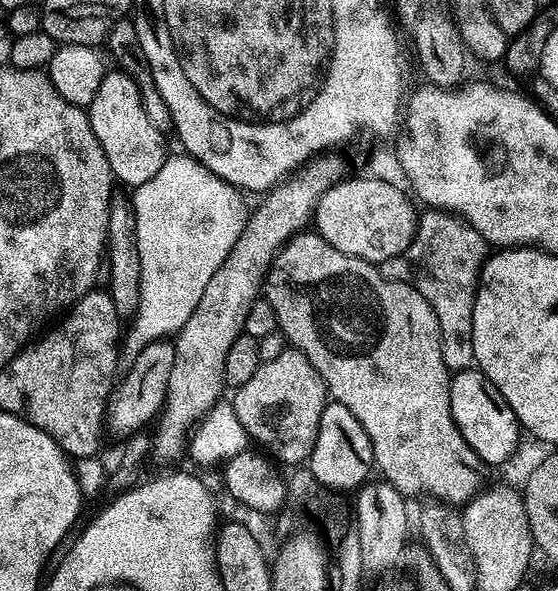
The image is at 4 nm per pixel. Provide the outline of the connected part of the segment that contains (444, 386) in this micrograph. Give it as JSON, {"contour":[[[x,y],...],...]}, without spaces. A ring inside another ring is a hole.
{"contour":[[[301,231],[276,250],[272,265],[269,266],[268,274],[262,282],[262,297],[263,300],[270,303],[270,307],[274,307],[276,324],[279,332],[284,334],[285,342],[302,355],[306,355],[306,359],[310,359],[310,363],[314,363],[314,371],[318,371],[318,375],[322,375],[322,379],[326,383],[329,398],[342,403],[342,407],[347,407],[350,410],[350,415],[354,415],[354,419],[358,419],[358,423],[362,423],[366,435],[370,435],[372,460],[383,480],[388,481],[408,499],[412,499],[412,496],[419,490],[428,491],[429,496],[447,502],[449,505],[460,507],[475,497],[485,484],[486,466],[484,460],[470,447],[470,443],[466,443],[466,439],[462,439],[462,431],[458,431],[458,427],[454,423],[450,411],[452,377],[442,359],[438,319],[434,315],[430,303],[426,303],[426,299],[422,299],[422,295],[414,286],[409,285],[407,281],[391,281],[380,272],[373,262],[364,261],[361,257],[354,255],[346,255],[342,251],[330,247],[330,243],[326,243],[326,239],[322,239],[320,234],[315,231]]]}

